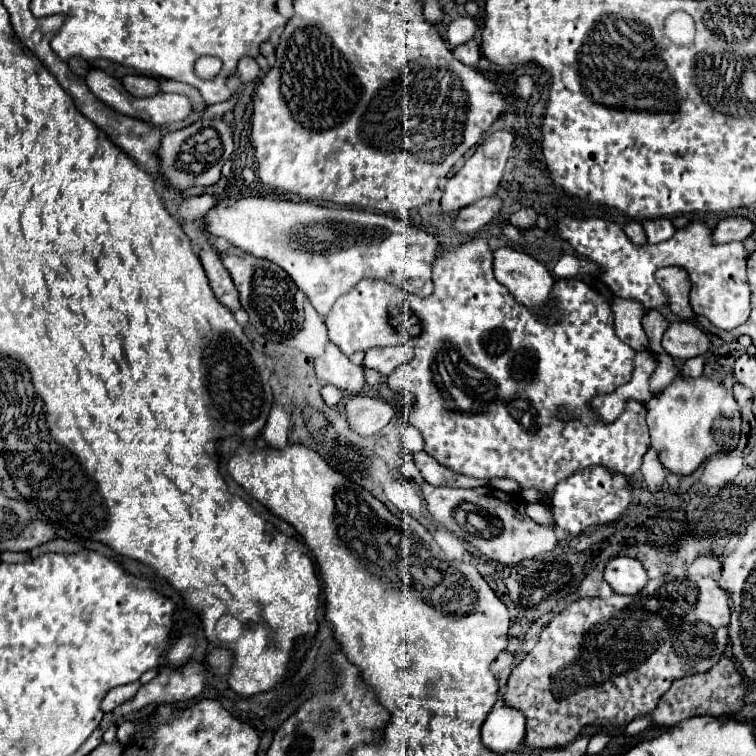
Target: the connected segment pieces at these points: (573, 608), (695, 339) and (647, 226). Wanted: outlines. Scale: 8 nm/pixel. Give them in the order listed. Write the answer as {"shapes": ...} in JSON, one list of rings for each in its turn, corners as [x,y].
{"shapes":[[[[664,575],[660,579],[650,579],[646,583],[646,589],[642,589],[642,593],[636,593],[634,597],[612,593],[608,599],[598,599],[598,597],[580,599],[576,603],[570,603],[562,613],[558,613],[548,623],[548,627],[540,635],[540,641],[534,645],[534,649],[526,655],[526,659],[522,663],[518,663],[514,667],[514,671],[508,679],[508,689],[506,689],[504,701],[506,701],[506,705],[520,709],[526,715],[526,745],[536,747],[536,749],[564,747],[566,743],[578,739],[578,735],[584,733],[584,727],[602,727],[602,729],[624,727],[636,717],[650,715],[656,709],[660,697],[670,689],[672,681],[686,677],[686,675],[694,675],[694,673],[706,673],[710,667],[714,667],[714,663],[720,661],[720,657],[724,655],[724,649],[728,645],[728,621],[730,621],[728,595],[720,589],[720,585],[714,579],[702,577],[702,575]]],[[[680,321],[680,323],[670,323],[668,331],[664,333],[662,347],[670,357],[678,359],[690,359],[696,355],[704,355],[708,351],[708,337],[692,323]]],[[[658,217],[658,219],[648,219],[642,223],[648,243],[662,243],[666,239],[670,239],[674,235],[674,227],[670,223],[670,219],[666,217]]]]}

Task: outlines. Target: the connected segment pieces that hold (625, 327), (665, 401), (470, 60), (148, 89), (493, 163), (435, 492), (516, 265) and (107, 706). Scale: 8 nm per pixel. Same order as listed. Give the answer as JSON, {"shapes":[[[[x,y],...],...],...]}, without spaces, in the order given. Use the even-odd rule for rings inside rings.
{"shapes":[[[[620,297],[612,299],[612,311],[614,311],[614,327],[616,327],[616,335],[630,345],[634,351],[638,349],[650,349],[648,345],[648,337],[640,325],[642,315],[646,313],[642,309],[642,305],[634,303],[634,301],[626,301]]],[[[678,375],[670,387],[662,389],[662,393],[658,393],[658,397],[652,397],[646,403],[648,409],[648,427],[650,427],[650,437],[652,437],[652,447],[658,451],[662,465],[676,475],[690,475],[698,469],[698,465],[710,457],[712,453],[728,453],[738,445],[738,437],[740,437],[740,411],[738,411],[738,403],[732,395],[732,391],[728,391],[724,387],[724,383],[716,377],[684,377]]],[[[470,39],[468,43],[458,45],[452,53],[454,53],[454,57],[458,57],[458,61],[462,61],[464,65],[476,67],[476,65],[478,65],[478,59],[480,59],[480,43],[478,43],[478,39]]],[[[128,75],[128,77],[122,79],[122,83],[126,83],[126,91],[132,91],[132,93],[150,93],[150,95],[156,95],[160,91],[158,81],[152,79],[152,77]]],[[[496,131],[488,139],[484,139],[478,145],[478,149],[474,151],[474,155],[462,165],[462,169],[458,169],[454,173],[454,177],[448,179],[448,185],[446,185],[446,191],[442,197],[442,209],[444,211],[460,211],[462,207],[466,207],[482,197],[494,197],[500,189],[500,179],[504,175],[504,167],[510,157],[512,141],[514,141],[514,137],[510,131]]],[[[426,481],[420,483],[428,511],[432,517],[450,529],[456,537],[468,541],[482,555],[492,561],[514,565],[526,557],[534,557],[546,551],[552,551],[558,543],[552,527],[542,527],[526,517],[524,503],[516,501],[516,507],[494,495],[484,495],[486,489],[454,489],[454,487],[434,487]],[[512,535],[512,537],[510,537]]],[[[500,247],[494,251],[494,275],[522,305],[544,307],[550,303],[554,277],[542,263],[526,253],[512,247]]],[[[130,683],[130,685],[122,685],[122,687],[112,689],[112,691],[104,697],[104,701],[102,701],[102,711],[108,713],[108,711],[112,711],[116,705],[128,701],[130,697],[134,697],[134,693],[138,691],[138,687],[140,687],[140,683]]]]}

